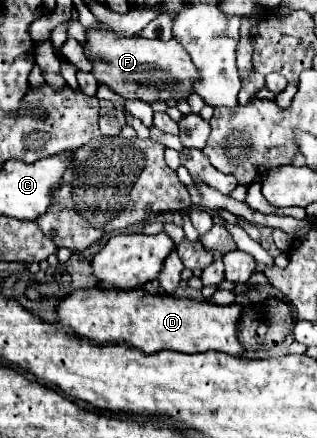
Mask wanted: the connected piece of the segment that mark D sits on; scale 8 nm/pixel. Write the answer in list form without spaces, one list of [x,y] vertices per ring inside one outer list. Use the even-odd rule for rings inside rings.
[[[79,289],[59,301],[57,315],[63,325],[75,329],[81,337],[95,343],[129,343],[143,353],[173,349],[181,353],[223,351],[233,357],[245,357],[245,349],[237,339],[237,323],[243,315],[239,305],[215,305],[173,295],[151,295],[143,289],[109,291]]]

